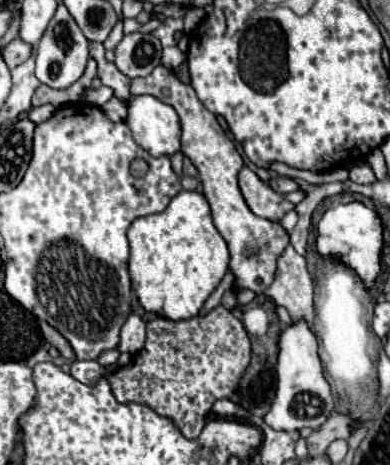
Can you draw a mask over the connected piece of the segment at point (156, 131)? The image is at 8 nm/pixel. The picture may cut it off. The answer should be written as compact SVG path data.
M131 96L127 126L133 132L135 142L147 150L153 158L163 154L173 156L179 152L179 118L175 110L153 96Z

